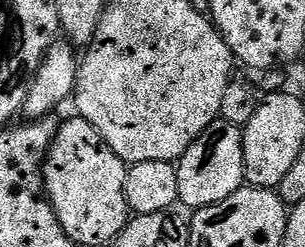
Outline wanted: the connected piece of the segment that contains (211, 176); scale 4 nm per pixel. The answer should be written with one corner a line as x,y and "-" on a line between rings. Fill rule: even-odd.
216,120
193,140
183,157
177,163
177,188
179,189
179,202
191,206
192,211
200,210
206,206
217,204
233,192
237,192
245,184
243,165
245,152
243,151
243,132
231,122

